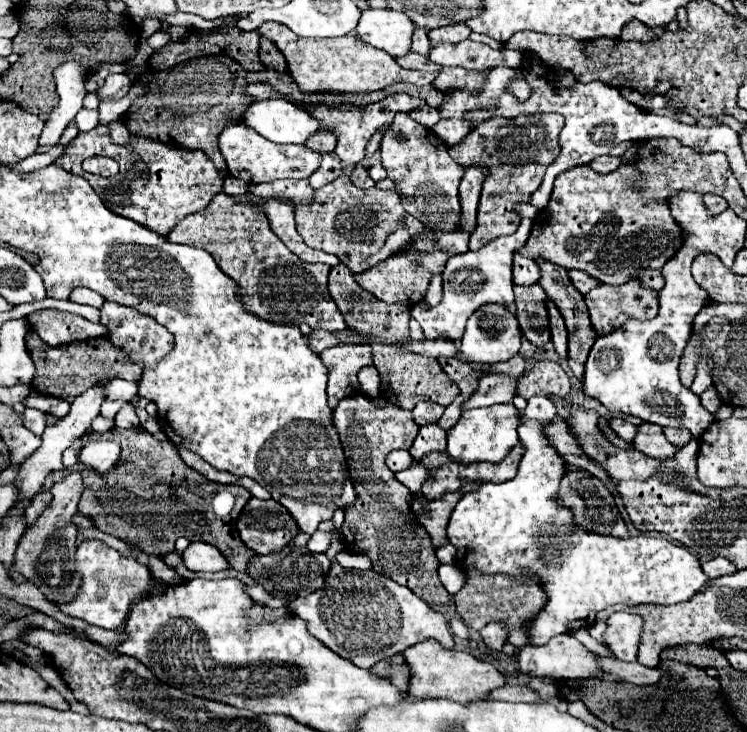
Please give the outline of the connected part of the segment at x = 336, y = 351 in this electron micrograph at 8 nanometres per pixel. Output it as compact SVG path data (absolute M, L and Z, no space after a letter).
M337 343L319 355L329 369L327 397L329 407L335 409L341 397L351 395L351 389L359 389L357 373L361 367L371 365L371 347L367 343Z

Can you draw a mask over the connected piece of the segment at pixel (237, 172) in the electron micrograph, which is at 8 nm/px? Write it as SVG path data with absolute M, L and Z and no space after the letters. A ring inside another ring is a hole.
M243 123L231 125L219 135L219 149L227 161L229 175L243 179L245 183L263 183L275 179L303 179L309 177L321 165L319 151L313 151L307 145L277 145L261 137L255 129Z

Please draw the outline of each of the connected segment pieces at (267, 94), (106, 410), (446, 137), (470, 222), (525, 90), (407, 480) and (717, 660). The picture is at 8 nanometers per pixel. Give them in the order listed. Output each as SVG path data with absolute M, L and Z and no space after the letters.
M249 85L247 87L247 95L251 95L251 97L255 97L257 101L261 101L261 99L277 99L279 95L275 95L267 85Z
M105 399L103 405L101 405L101 417L113 421L115 413L117 413L123 405L131 405L131 403L127 403L127 401L109 401L109 399Z
M441 119L433 131L443 143L453 147L453 143L463 141L471 133L471 119Z
M465 167L465 175L459 187L461 213L463 213L459 225L465 231L473 231L477 225L477 205L483 189L483 179L485 179L485 173L481 167Z
M513 79L509 85L507 85L507 91L511 91L515 97L519 97L521 101L527 101L531 97L531 89L527 87L527 81L525 79Z
M413 461L413 465L405 471L395 473L397 481L403 483L411 493L419 493L419 487L423 487L423 483L427 481L427 471L423 471L423 467L419 467L417 461Z
M679 645L675 649L665 649L661 659L675 659L695 667L709 667L709 665L729 665L725 653L709 647L709 645Z

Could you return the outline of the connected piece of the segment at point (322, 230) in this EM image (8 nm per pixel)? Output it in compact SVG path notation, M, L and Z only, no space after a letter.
M347 175L317 189L311 207L295 207L295 221L299 235L311 249L337 255L353 273L367 271L379 261L405 253L413 239L425 233L423 223L403 209L395 191L381 191L377 187L363 191Z

